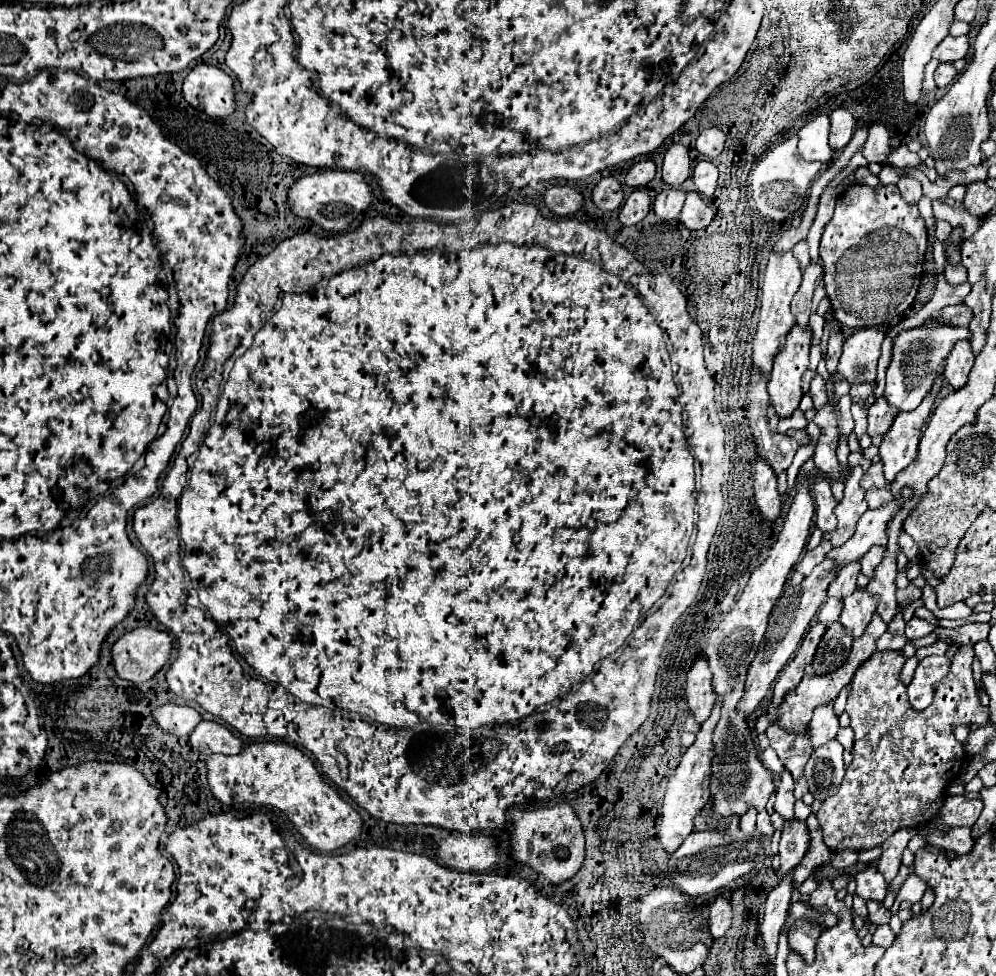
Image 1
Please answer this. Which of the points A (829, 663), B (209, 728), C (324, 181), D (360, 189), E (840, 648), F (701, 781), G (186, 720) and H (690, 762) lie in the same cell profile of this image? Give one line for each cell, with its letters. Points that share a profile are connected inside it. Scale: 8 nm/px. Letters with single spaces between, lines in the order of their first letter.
A E
B
C D
F H
G

